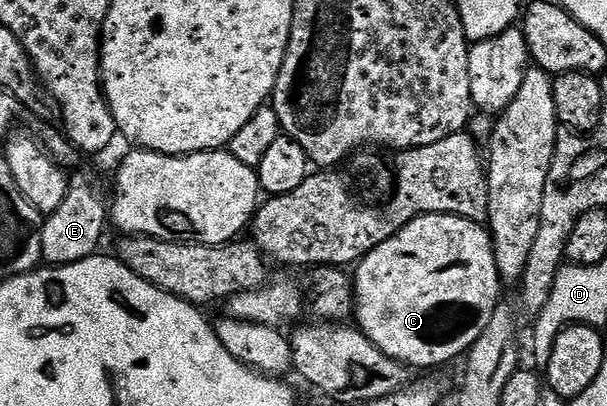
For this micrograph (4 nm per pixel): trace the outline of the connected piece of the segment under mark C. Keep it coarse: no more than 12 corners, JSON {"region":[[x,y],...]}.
{"region":[[454,214],[356,263],[357,329],[441,366],[502,301],[493,240]]}

